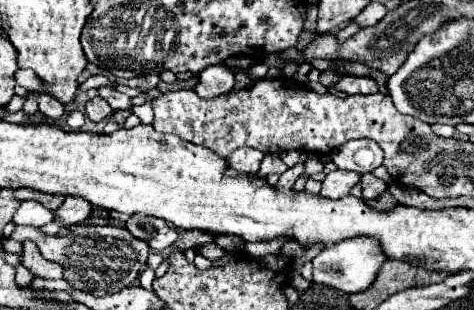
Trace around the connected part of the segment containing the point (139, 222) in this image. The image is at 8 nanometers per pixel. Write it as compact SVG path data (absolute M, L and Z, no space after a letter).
M132 215L132 217L126 221L126 229L128 229L134 237L144 239L152 249L156 249L156 247L160 247L160 245L168 247L168 245L174 243L172 233L170 233L168 229L174 229L174 227L170 227L170 225L164 225L164 227L162 227L162 223L166 223L166 221L160 221L160 219L156 219L156 217L152 219L152 217L148 217L148 215Z

